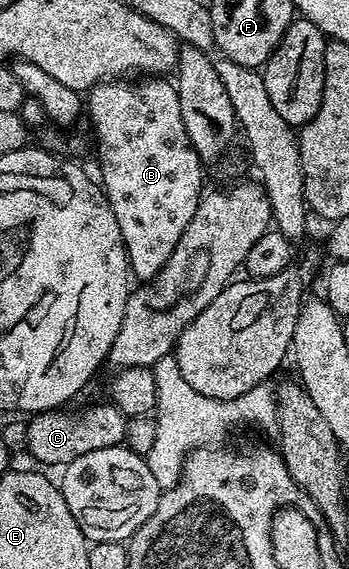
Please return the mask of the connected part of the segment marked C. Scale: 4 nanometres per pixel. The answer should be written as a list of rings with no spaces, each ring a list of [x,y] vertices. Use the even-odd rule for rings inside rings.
[[[104,402],[104,407],[95,407],[88,415],[74,415],[71,409],[41,411],[30,416],[27,423],[27,451],[39,463],[47,467],[62,468],[85,453],[97,449],[118,447],[127,438],[128,416],[121,413],[114,403]]]

